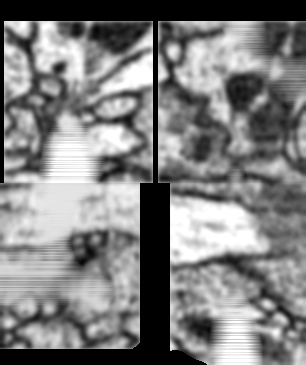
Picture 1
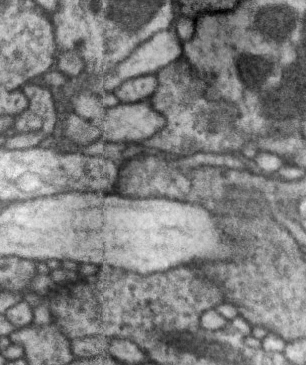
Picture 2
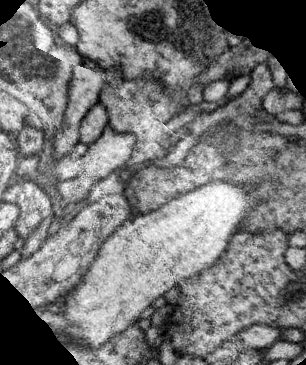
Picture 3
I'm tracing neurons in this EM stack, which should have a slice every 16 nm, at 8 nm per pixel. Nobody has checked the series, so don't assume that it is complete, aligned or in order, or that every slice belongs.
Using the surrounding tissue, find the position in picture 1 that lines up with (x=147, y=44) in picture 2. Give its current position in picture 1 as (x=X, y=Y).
(x=133, y=63)

